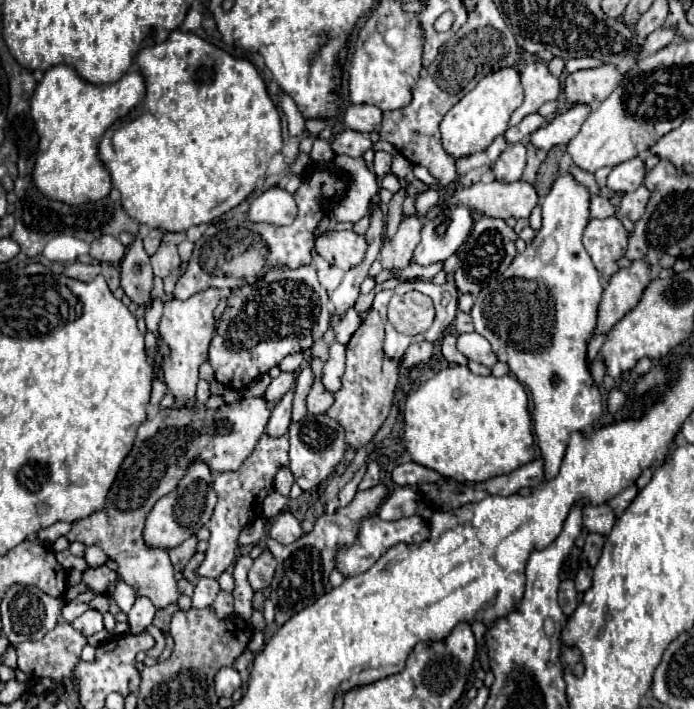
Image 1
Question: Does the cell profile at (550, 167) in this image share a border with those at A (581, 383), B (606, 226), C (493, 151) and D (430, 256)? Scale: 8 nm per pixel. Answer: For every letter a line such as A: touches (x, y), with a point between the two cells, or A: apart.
A: touches (551, 187)
B: apart
C: apart
D: apart

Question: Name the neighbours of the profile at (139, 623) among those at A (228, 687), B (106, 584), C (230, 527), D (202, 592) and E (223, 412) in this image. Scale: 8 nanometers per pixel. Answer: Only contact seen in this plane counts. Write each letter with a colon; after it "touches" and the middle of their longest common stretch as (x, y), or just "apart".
A: apart
B: apart
C: apart
D: apart
E: touches (149, 599)

